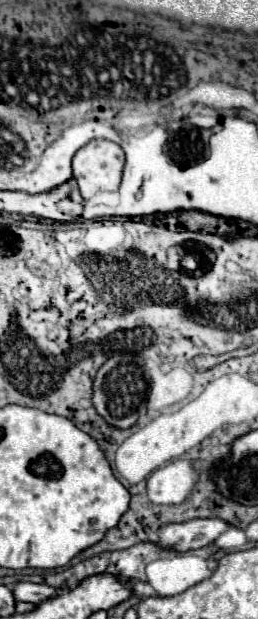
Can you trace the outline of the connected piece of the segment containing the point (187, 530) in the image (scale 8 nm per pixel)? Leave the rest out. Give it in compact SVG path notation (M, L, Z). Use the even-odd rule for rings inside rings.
M196 518L182 524L162 526L158 544L178 552L188 552L212 544L220 534L224 534L230 528L232 526L222 518Z

